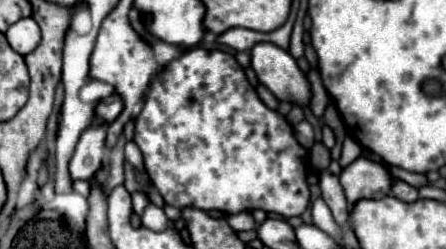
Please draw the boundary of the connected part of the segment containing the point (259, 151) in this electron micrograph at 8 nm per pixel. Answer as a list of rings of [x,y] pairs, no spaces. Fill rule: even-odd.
[[[193,47],[169,61],[147,89],[147,101],[135,119],[133,141],[143,153],[143,165],[151,183],[165,203],[177,209],[197,207],[227,215],[263,209],[293,217],[301,215],[309,205],[307,165],[303,159],[307,151],[297,143],[287,119],[261,103],[235,57],[225,51]]]

